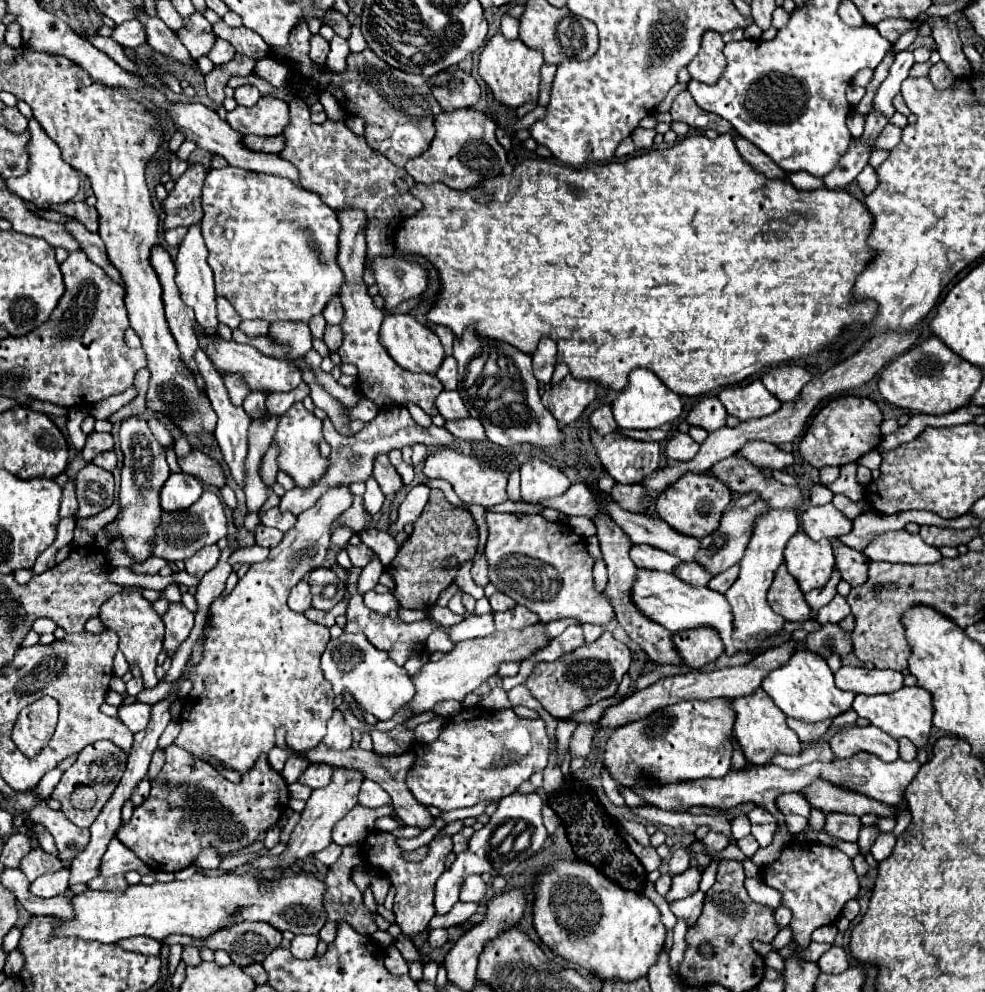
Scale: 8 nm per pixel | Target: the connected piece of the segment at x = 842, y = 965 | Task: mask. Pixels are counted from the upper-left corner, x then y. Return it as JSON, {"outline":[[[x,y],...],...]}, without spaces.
{"outline":[[[831,946],[817,962],[817,966],[827,972],[827,974],[841,974],[845,972],[851,964],[849,964],[849,956],[845,954],[845,950],[841,946]]]}

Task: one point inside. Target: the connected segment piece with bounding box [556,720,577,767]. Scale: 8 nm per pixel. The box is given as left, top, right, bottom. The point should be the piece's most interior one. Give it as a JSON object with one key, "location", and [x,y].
{"location":[565,729]}

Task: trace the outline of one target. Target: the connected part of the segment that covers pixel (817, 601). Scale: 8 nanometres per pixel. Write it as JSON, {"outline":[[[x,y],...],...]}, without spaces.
{"outline":[[[835,568],[835,572],[833,572],[831,580],[827,582],[827,586],[805,594],[805,596],[807,596],[807,602],[809,602],[809,606],[811,606],[813,612],[817,612],[821,606],[825,606],[825,604],[829,604],[829,602],[833,600],[833,596],[837,594],[837,592],[835,592],[835,586],[839,584],[839,580],[841,580],[841,574],[839,574],[839,570]]]}

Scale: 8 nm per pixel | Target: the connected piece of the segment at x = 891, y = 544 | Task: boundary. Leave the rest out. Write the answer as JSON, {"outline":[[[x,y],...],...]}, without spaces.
{"outline":[[[907,530],[879,534],[865,548],[865,556],[889,564],[935,564],[943,558],[939,548],[925,544],[919,534],[909,534]]]}

